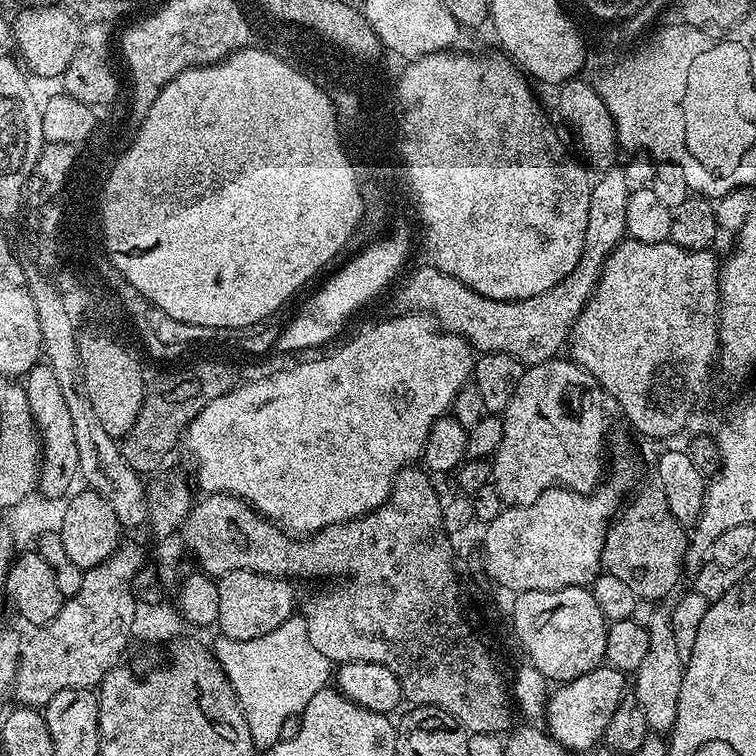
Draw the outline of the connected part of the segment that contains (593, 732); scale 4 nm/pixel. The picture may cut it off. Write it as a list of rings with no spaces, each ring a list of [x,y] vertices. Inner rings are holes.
[[[601,666],[590,670],[590,674],[582,674],[582,678],[574,678],[570,682],[559,685],[556,693],[546,700],[546,731],[557,740],[569,753],[584,752],[595,749],[604,739],[606,722],[610,722],[610,714],[618,710],[620,697],[625,695],[625,673],[617,668]]]

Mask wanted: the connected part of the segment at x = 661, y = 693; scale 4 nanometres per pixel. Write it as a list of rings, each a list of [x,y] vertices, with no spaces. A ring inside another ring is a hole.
[[[660,602],[646,619],[649,649],[646,650],[645,660],[633,673],[634,688],[632,694],[638,698],[642,714],[651,731],[661,734],[669,733],[677,718],[678,698],[681,694],[682,678],[684,677],[684,657],[678,650],[678,642],[674,639],[672,629],[672,610],[667,603]]]

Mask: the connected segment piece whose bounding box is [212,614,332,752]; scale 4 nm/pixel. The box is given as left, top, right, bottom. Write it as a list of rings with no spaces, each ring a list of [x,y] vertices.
[[[294,614],[280,630],[261,638],[230,639],[215,637],[212,653],[227,674],[240,710],[246,718],[252,745],[259,751],[272,748],[280,740],[280,729],[289,716],[304,712],[306,705],[318,692],[327,687],[332,666],[310,641],[303,615]]]

